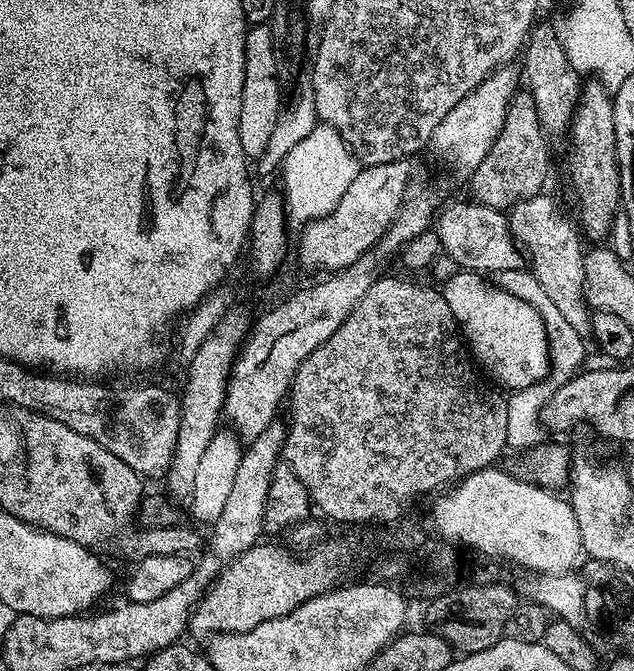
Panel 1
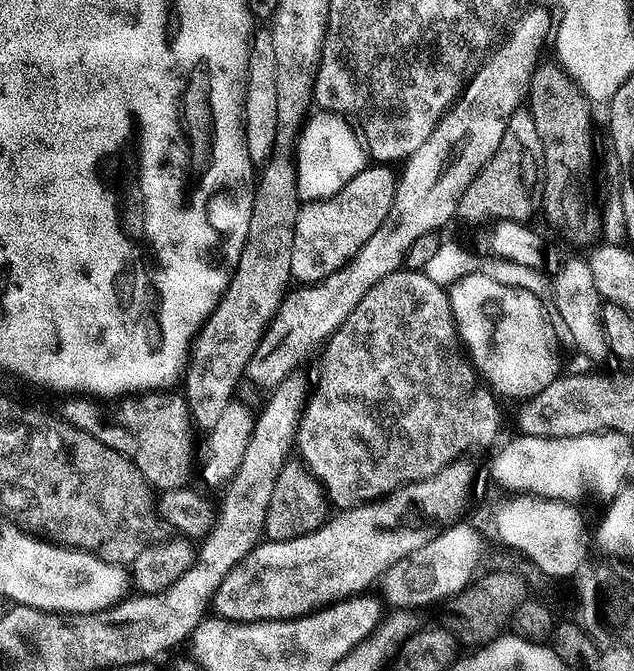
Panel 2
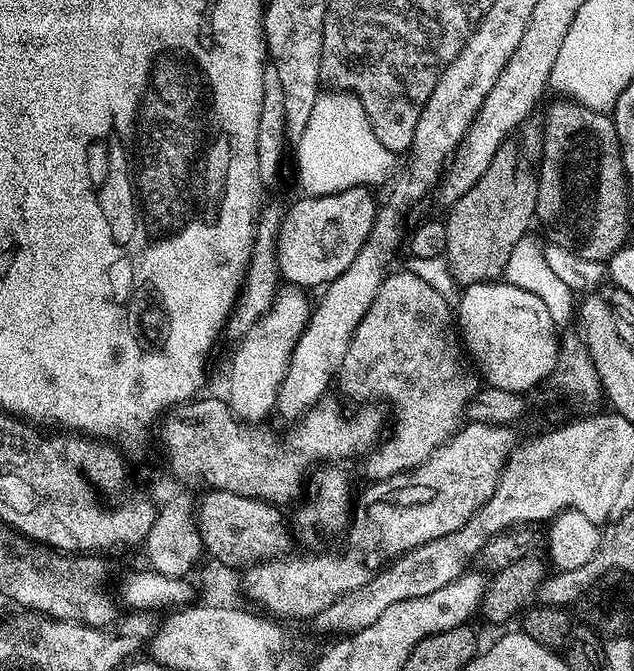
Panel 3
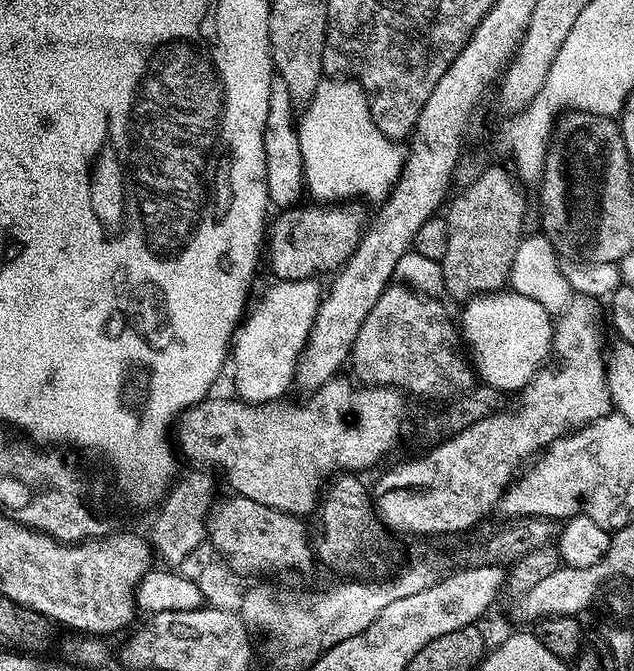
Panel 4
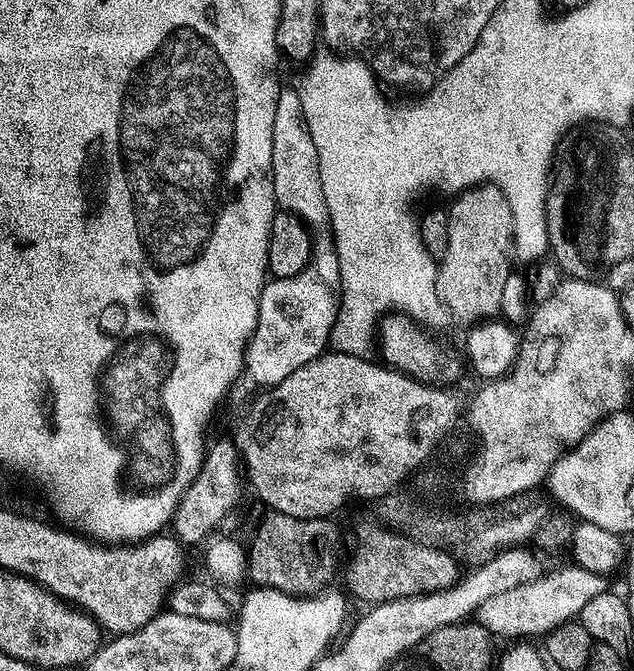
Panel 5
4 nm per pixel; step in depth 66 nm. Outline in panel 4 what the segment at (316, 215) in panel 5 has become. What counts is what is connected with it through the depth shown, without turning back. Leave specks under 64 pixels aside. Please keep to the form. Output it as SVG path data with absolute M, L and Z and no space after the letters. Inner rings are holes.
M273 75L270 82L270 108L266 110L264 150L269 201L275 207L277 204L277 209L280 210L299 205L300 195L302 197L305 195L306 185L298 131L298 112L290 98L290 90L286 90L286 82L282 82L282 78L278 75Z

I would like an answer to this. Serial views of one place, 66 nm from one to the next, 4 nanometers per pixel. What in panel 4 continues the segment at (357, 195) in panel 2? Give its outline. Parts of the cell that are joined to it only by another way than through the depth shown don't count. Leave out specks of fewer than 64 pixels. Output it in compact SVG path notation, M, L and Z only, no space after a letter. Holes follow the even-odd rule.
M320 202L308 203L312 204L305 203L303 206L283 209L279 213L280 217L271 221L266 234L266 262L272 266L273 277L276 280L311 280L319 277L319 272L335 273L355 254L356 246L366 231L366 216L364 220L364 212L360 208L353 210L352 224L344 224L343 218L332 209L335 207L325 206Z

